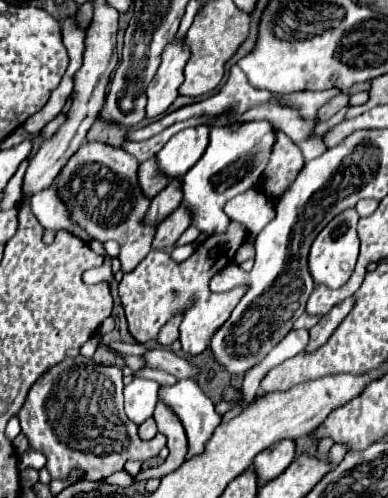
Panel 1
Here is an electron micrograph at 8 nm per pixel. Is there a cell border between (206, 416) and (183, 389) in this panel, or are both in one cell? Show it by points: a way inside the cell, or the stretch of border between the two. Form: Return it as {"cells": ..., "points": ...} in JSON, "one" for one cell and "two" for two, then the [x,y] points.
{"cells":"one","points":[[197,402]]}

